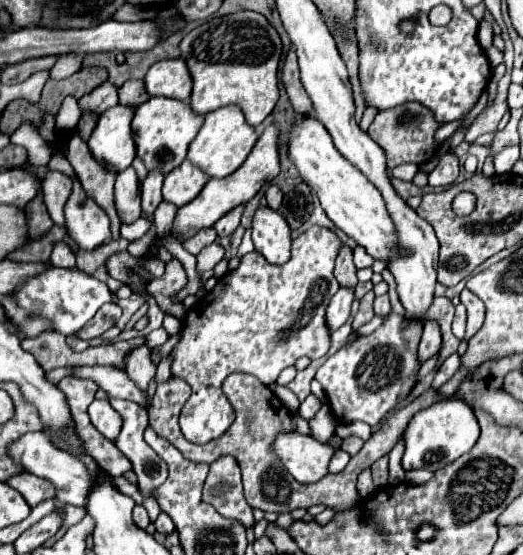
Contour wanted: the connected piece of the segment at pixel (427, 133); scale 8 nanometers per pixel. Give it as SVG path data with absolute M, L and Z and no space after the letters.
M406 102L402 106L378 112L374 122L368 128L368 136L374 142L378 142L378 146L384 150L388 170L392 170L394 166L402 162L414 162L414 164L428 162L436 154L436 148L438 148L438 144L434 142L434 132L438 128L440 124L434 120L434 114L430 110L426 110L418 102Z

